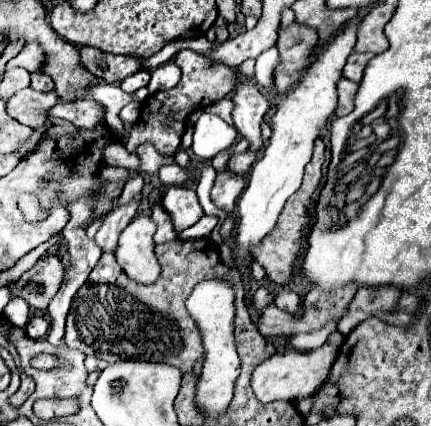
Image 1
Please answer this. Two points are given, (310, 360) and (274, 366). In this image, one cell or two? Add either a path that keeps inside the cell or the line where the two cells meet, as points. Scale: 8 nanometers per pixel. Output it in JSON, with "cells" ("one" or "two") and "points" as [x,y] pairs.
{"cells":"one","points":[[294,367]]}

